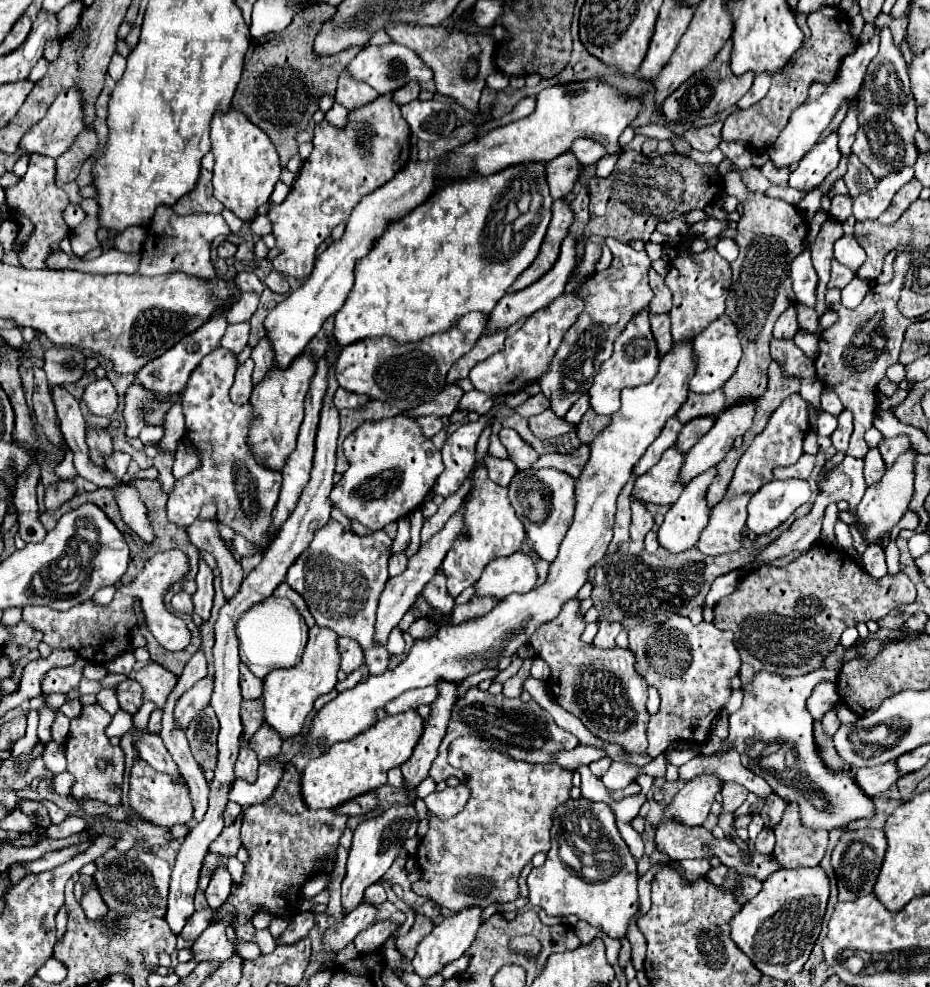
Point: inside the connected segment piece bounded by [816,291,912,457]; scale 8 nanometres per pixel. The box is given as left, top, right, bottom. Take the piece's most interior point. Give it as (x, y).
(855, 352)

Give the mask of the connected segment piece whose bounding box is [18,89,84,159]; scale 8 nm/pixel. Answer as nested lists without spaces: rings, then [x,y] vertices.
[[[68,89],[68,93],[60,93],[46,117],[30,127],[30,131],[20,139],[18,151],[22,155],[44,155],[56,159],[62,155],[76,139],[76,135],[84,129],[84,121],[80,115],[80,91]]]

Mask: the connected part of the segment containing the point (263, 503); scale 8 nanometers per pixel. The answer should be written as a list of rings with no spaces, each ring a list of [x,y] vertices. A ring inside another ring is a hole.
[[[218,347],[200,361],[200,367],[196,367],[182,391],[186,417],[184,437],[196,445],[202,463],[196,471],[176,481],[168,497],[168,519],[188,527],[206,501],[216,501],[218,521],[232,527],[234,533],[240,533],[264,553],[278,535],[276,527],[272,527],[272,509],[278,503],[282,475],[260,467],[260,463],[248,455],[248,447],[244,447],[244,435],[248,435],[248,403],[236,407],[228,397],[234,373],[236,355]]]

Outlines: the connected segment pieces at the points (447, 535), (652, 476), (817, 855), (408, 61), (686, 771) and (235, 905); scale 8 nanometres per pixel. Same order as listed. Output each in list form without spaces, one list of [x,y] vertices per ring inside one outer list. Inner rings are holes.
[[[462,505],[462,507],[444,523],[444,527],[442,527],[436,535],[432,535],[432,539],[430,539],[428,543],[424,543],[424,545],[420,547],[420,551],[408,561],[406,571],[400,573],[400,575],[396,575],[396,577],[389,578],[382,591],[382,595],[380,595],[380,603],[378,603],[378,615],[376,615],[376,625],[374,625],[374,643],[376,643],[376,645],[386,645],[390,631],[400,623],[400,619],[404,617],[404,613],[416,603],[416,599],[418,599],[418,595],[422,593],[424,585],[438,573],[440,563],[442,563],[444,555],[448,553],[448,549],[452,547],[452,543],[454,543],[460,535],[464,535],[464,531],[466,531],[466,529],[464,529],[464,505]]]
[[[674,447],[664,451],[660,461],[646,475],[636,479],[630,499],[652,505],[672,505],[682,493],[682,487],[676,487],[676,471],[680,471],[680,463],[684,463],[684,453]]]
[[[790,803],[780,825],[774,827],[776,847],[774,857],[786,869],[816,867],[828,845],[828,831],[808,829],[800,821],[798,803]]]
[[[386,43],[386,45],[366,45],[348,65],[350,75],[356,81],[366,81],[368,85],[372,85],[378,93],[388,93],[388,91],[396,91],[400,87],[404,87],[410,79],[418,79],[418,81],[432,81],[434,73],[432,69],[408,47],[400,45],[400,43]]]
[[[736,751],[730,753],[722,753],[722,755],[712,755],[712,757],[704,757],[704,755],[696,755],[694,759],[690,759],[686,765],[682,765],[680,777],[684,781],[690,781],[698,775],[714,775],[720,781],[734,781],[740,783],[742,787],[746,787],[750,793],[766,799],[772,789],[770,785],[754,775],[752,771],[748,771],[742,763],[740,763],[740,755],[736,755]]]
[[[292,763],[286,765],[274,795],[264,803],[248,807],[242,815],[242,843],[250,853],[250,859],[244,865],[246,875],[242,885],[232,887],[232,895],[220,911],[202,909],[190,915],[184,931],[180,933],[184,939],[196,939],[212,921],[226,913],[236,913],[234,925],[252,921],[254,913],[260,909],[270,911],[276,917],[294,917],[298,913],[300,887],[312,877],[314,861],[318,857],[336,853],[338,839],[346,827],[348,817],[336,815],[332,811],[308,811],[300,797],[288,803],[288,777],[300,777]],[[280,787],[286,787],[286,791],[280,791]]]

